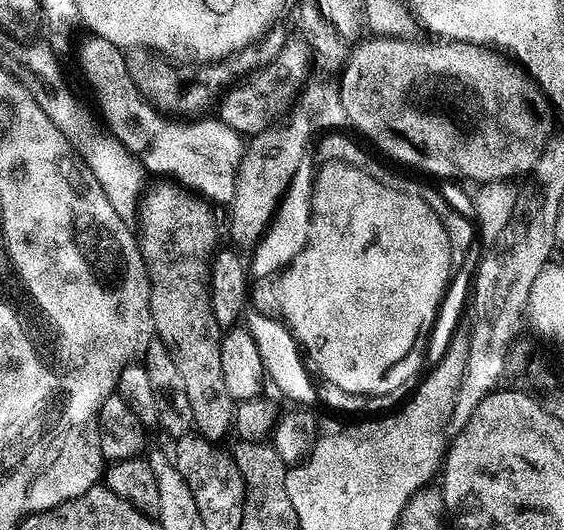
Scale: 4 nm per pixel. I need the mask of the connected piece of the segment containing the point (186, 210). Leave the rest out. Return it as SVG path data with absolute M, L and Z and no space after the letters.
M156 182L139 197L138 203L138 243L150 282L150 314L155 339L162 341L166 350L178 366L182 382L186 382L186 394L190 398L192 423L195 431L213 442L223 441L227 432L233 431L232 418L234 402L222 382L222 354L220 338L222 329L214 322L210 310L210 274L212 257L217 251L216 216L212 213L213 205L203 196L175 183Z

